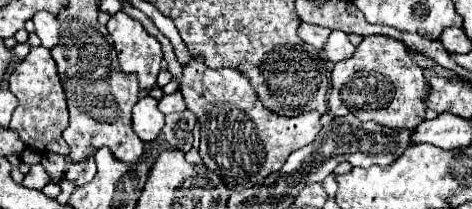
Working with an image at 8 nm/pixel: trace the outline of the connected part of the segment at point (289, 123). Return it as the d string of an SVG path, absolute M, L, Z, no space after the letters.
M199 58L183 70L181 94L187 108L201 124L199 154L203 164L219 174L231 190L243 190L263 182L271 172L281 170L287 156L315 140L321 130L321 114L305 112L303 116L279 116L263 108L249 80L235 68L211 70Z

